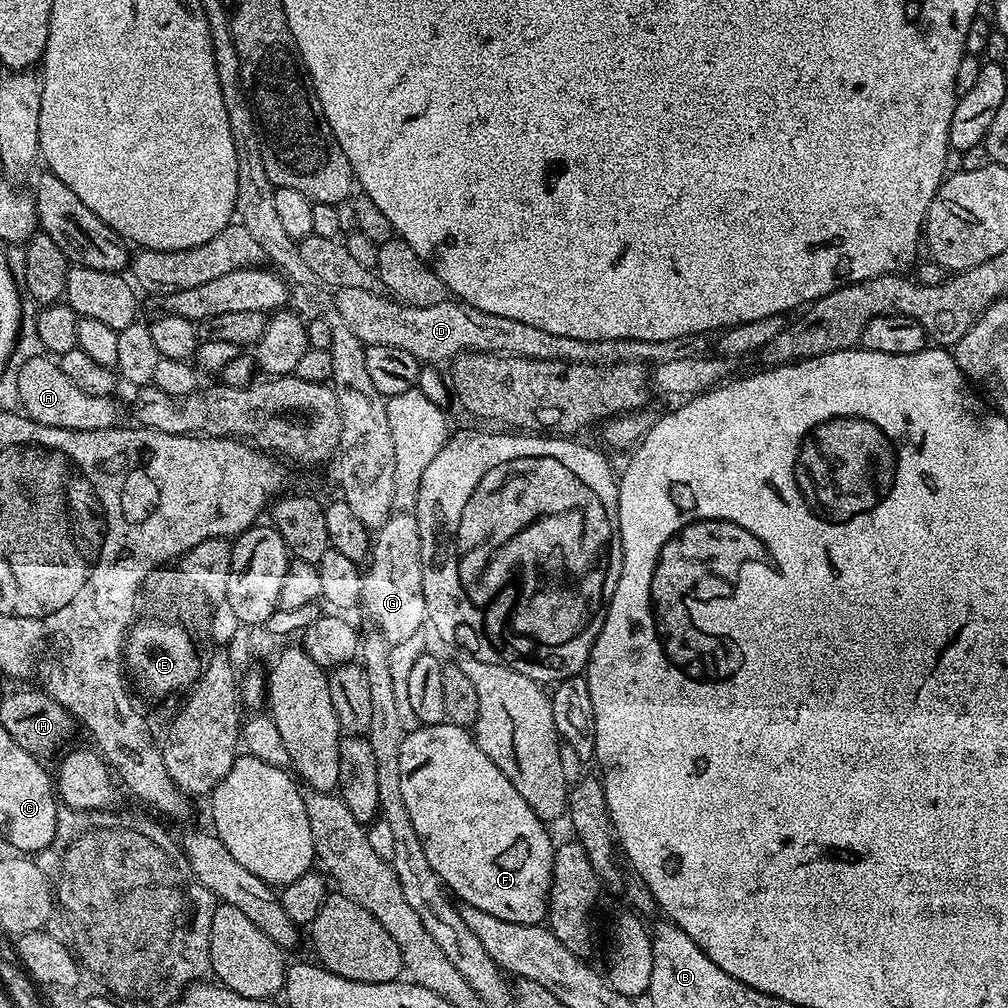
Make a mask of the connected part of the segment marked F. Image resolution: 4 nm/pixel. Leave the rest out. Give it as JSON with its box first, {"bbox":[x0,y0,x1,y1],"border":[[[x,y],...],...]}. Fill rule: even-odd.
{"bbox":[401,722,554,924],"border":[[[447,722],[443,724],[426,724],[417,726],[404,736],[401,742],[401,788],[402,798],[406,802],[406,810],[410,814],[410,822],[413,823],[414,830],[417,831],[418,838],[424,843],[426,858],[429,859],[433,869],[446,885],[447,891],[451,893],[457,901],[478,906],[478,910],[486,910],[486,914],[494,914],[494,918],[506,918],[506,922],[518,922],[519,924],[539,924],[548,915],[548,891],[552,885],[552,853],[554,843],[548,837],[545,821],[539,820],[530,810],[526,798],[514,790],[510,778],[482,754],[482,750],[477,746],[473,733],[467,728],[459,728]]]}

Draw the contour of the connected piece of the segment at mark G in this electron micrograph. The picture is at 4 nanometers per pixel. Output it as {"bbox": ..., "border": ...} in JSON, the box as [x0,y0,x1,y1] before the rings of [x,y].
{"bbox":[362,513,427,644],"border":[[[393,513],[385,524],[377,529],[370,549],[369,568],[364,572],[362,609],[390,644],[404,642],[419,635],[427,621],[425,591],[422,590],[421,539],[413,513]]]}

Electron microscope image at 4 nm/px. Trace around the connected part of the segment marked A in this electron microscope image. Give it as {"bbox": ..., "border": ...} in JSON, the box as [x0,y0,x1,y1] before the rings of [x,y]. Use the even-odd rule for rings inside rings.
{"bbox":[18,354,117,432],"border":[[[48,354],[30,358],[30,362],[18,368],[18,394],[23,415],[42,426],[77,432],[110,428],[117,423],[116,408],[111,404],[113,401],[106,396],[78,390],[78,386],[74,386],[74,382],[62,374],[59,363]]]}

